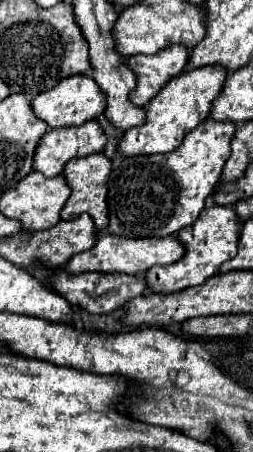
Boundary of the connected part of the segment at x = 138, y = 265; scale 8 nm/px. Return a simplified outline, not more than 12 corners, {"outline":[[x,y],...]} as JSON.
{"outline":[[100,233],[64,271],[144,275],[176,263],[176,237],[126,239]]}

